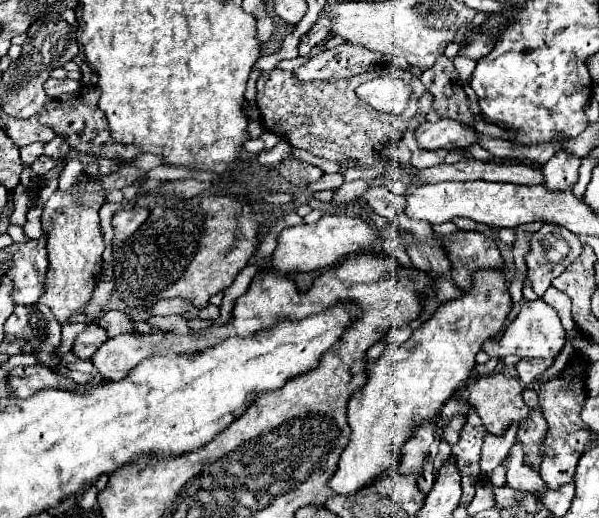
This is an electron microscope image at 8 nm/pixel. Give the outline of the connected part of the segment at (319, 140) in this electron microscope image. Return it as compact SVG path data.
M279 68L271 70L271 72L263 72L263 78L257 80L257 108L263 116L263 124L269 132L279 134L281 138L285 138L291 146L303 148L303 150L311 150L315 156L333 160L333 162L343 162L347 158L355 160L355 166L375 166L375 162L379 160L375 154L375 144L387 144L391 142L391 138L387 134L391 134L397 124L397 116L393 114L385 114L385 112L377 112L375 108L371 108L367 102L363 102L361 98L357 98L355 88L363 82L371 80L369 72L363 72L359 76L351 76L345 80L313 80L313 82L301 82L295 80L291 76L291 72L283 72Z

